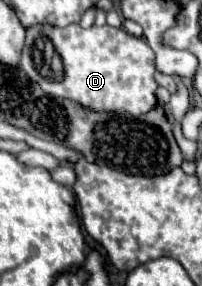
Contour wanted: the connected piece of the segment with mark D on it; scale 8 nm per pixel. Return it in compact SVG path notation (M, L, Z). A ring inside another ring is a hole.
M68 25L68 27L30 27L26 29L26 43L20 59L20 69L42 87L44 93L52 97L64 97L72 99L74 103L92 109L92 111L108 111L116 115L142 115L148 113L152 107L156 107L156 81L154 81L154 51L148 47L146 39L134 37L126 33L122 27L110 27L110 25L92 25L88 29L82 29L80 25Z

